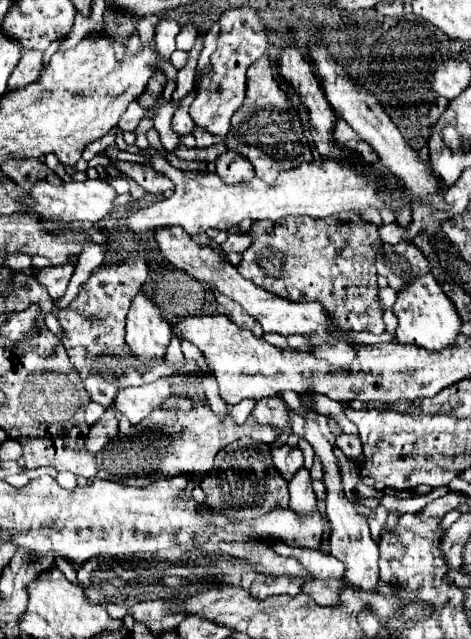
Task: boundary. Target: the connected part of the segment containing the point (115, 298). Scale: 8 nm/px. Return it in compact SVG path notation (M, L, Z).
M131 255L121 265L101 265L83 285L77 299L73 299L71 305L57 315L61 327L65 329L65 337L61 341L69 353L69 361L73 367L77 367L91 399L101 405L111 405L117 391L127 385L151 383L173 373L165 359L161 359L153 371L141 367L141 363L137 363L137 359L133 359L125 347L125 311L129 311L133 297L145 283L147 271L147 261L139 255Z

